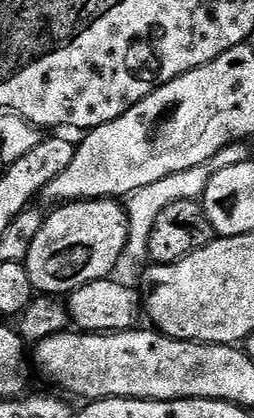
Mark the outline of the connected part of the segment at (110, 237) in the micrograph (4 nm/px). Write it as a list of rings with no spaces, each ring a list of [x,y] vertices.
[[[111,200],[64,202],[57,212],[44,217],[38,238],[30,242],[28,257],[22,261],[37,293],[63,297],[95,280],[113,275],[116,263],[125,259],[128,247],[128,213],[123,203]]]

